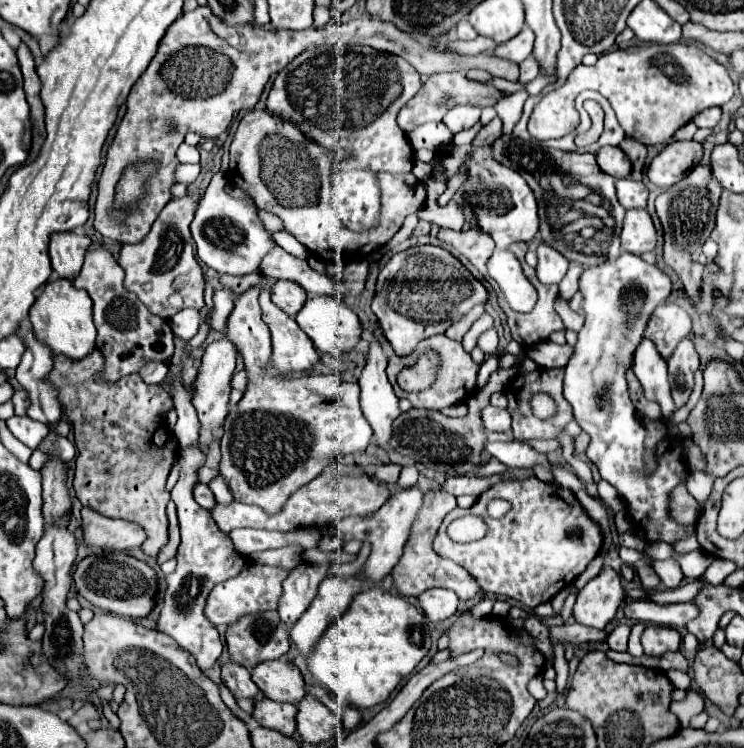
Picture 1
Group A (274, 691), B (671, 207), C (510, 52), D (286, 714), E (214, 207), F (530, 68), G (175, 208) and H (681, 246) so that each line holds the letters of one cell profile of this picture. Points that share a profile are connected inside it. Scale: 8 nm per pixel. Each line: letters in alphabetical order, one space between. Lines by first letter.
A
B H
C
D
E
F
G

